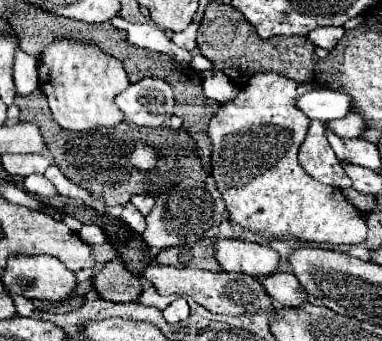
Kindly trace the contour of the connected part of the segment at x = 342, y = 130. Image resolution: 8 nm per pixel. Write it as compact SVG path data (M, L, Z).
M352 112L352 114L348 114L348 118L328 122L328 128L332 132L336 132L338 136L342 136L342 138L362 138L364 130L366 130L366 122L360 114Z

